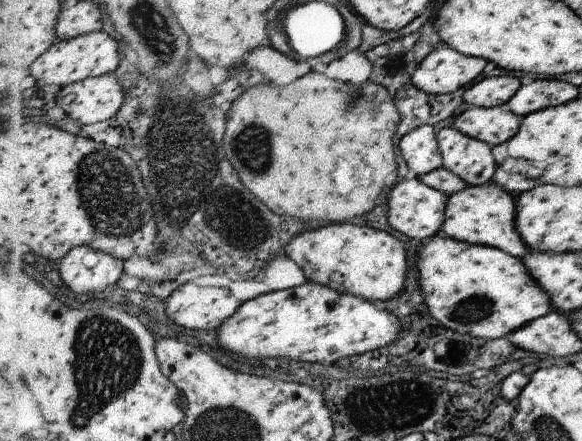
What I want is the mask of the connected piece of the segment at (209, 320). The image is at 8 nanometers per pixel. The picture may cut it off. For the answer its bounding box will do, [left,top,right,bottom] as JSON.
[166,283,243,330]

